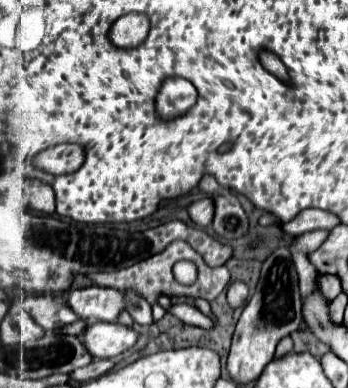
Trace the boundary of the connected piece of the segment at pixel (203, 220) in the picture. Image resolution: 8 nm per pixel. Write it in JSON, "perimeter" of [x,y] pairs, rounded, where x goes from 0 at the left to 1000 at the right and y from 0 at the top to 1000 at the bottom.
{"perimeter":[[[589,508],[589,513],[572,513],[572,518],[549,523],[543,554],[549,554],[549,564],[572,585],[606,580],[606,570],[612,570],[612,557],[618,554],[618,518],[606,508]]]}

